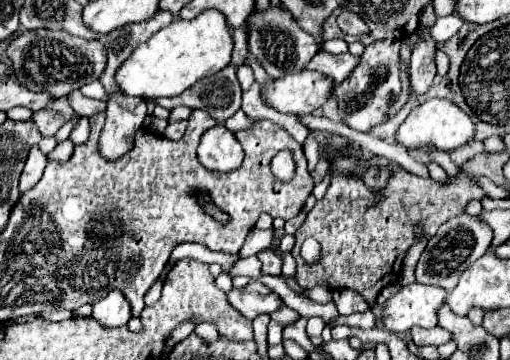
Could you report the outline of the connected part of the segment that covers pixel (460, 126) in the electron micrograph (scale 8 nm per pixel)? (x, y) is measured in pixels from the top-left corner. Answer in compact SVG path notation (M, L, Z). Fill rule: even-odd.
M431 98L421 102L419 106L415 106L409 116L405 118L405 122L397 128L395 132L395 140L407 150L413 152L417 148L427 148L427 146L435 146L437 150L455 150L465 146L475 134L475 124L471 120L471 116L467 116L459 106L455 106L453 102L445 100L445 98Z

